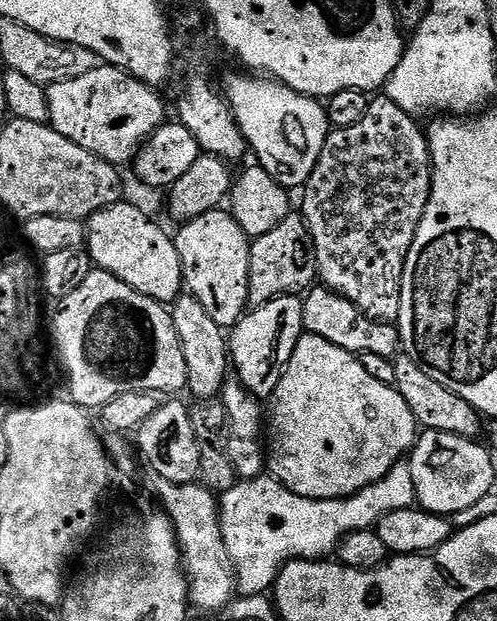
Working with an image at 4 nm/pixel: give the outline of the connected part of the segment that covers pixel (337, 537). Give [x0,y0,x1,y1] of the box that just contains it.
[220,459,416,597]

